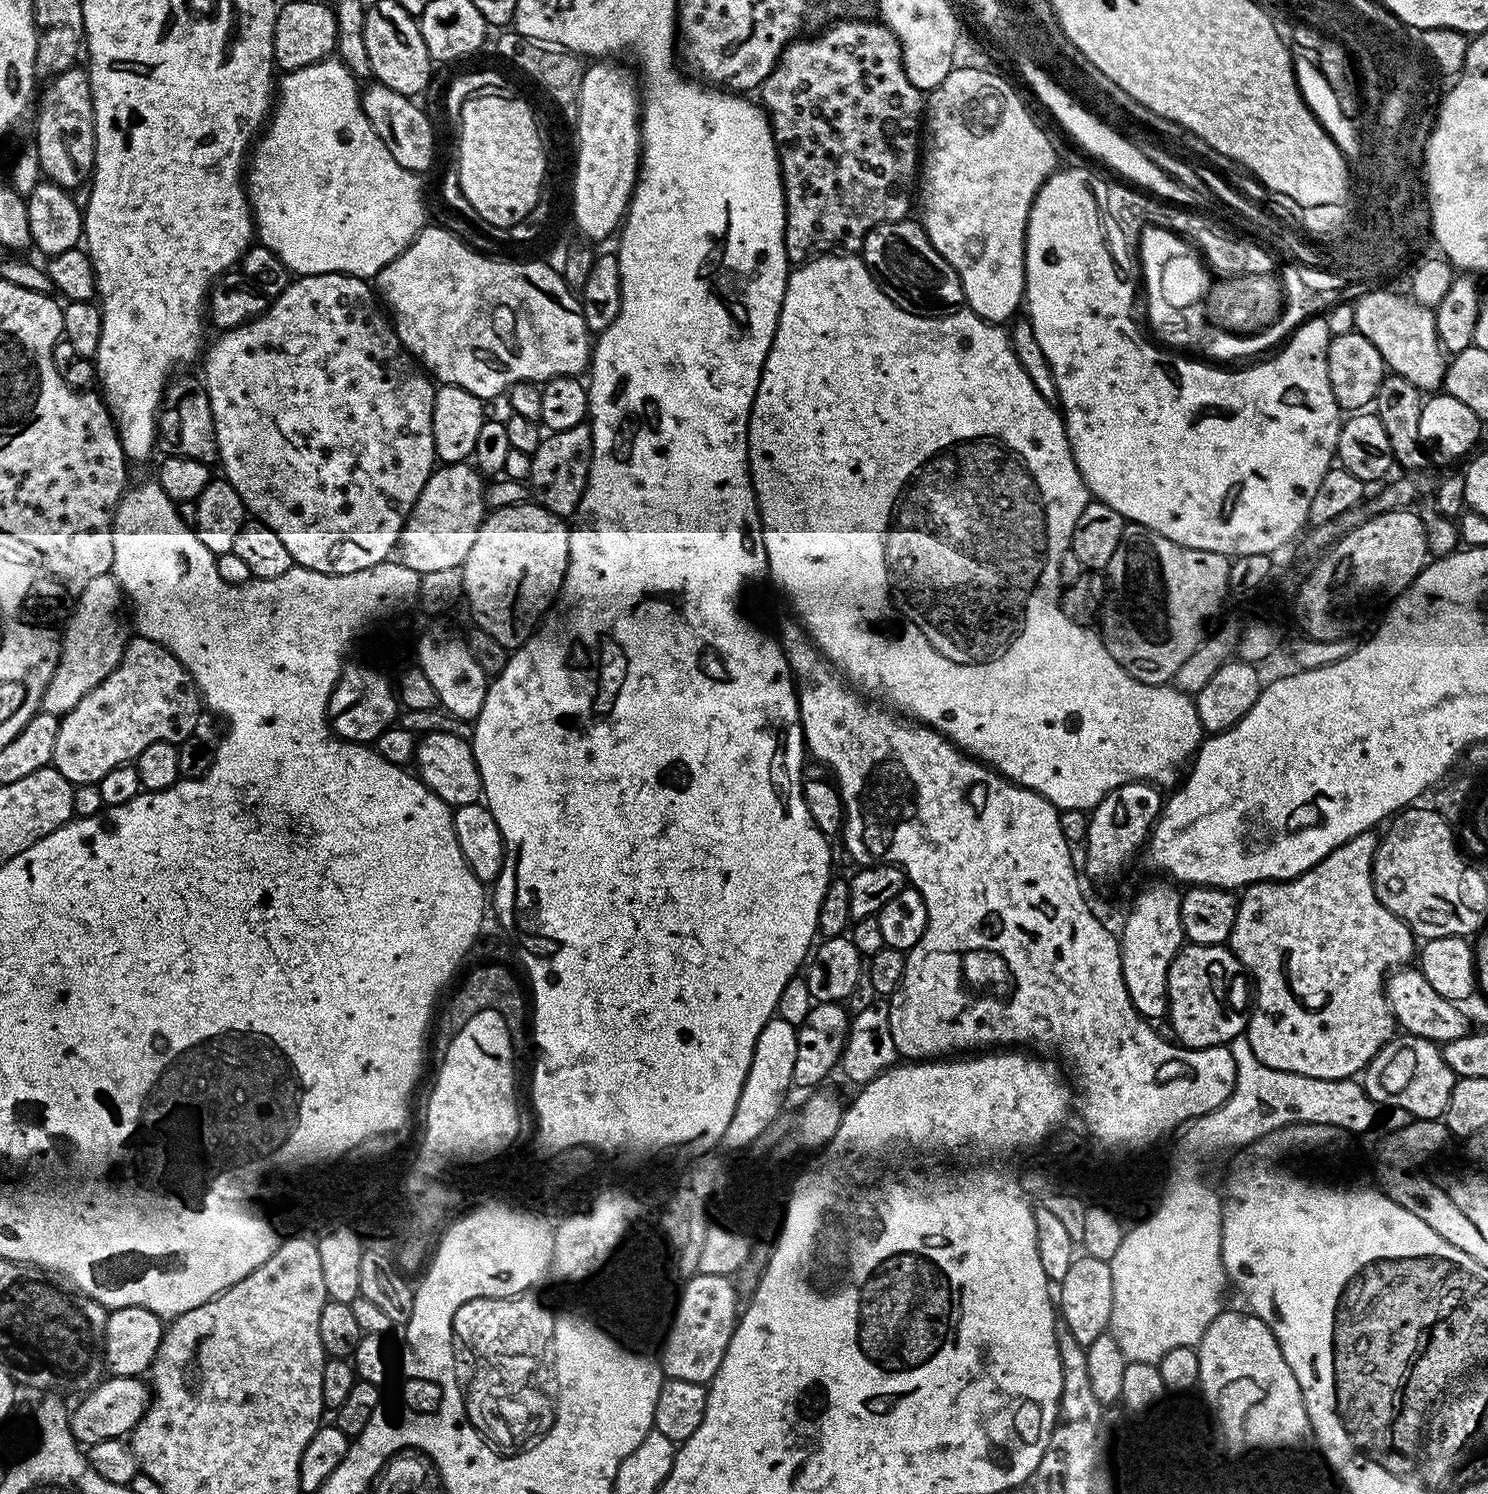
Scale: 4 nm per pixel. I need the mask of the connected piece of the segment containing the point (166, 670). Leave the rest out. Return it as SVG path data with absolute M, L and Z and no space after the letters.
M143 638L133 639L129 643L127 650L125 650L124 657L118 662L116 669L102 682L98 682L98 686L94 686L94 690L90 690L90 694L86 694L86 698L82 698L82 702L78 702L78 706L74 706L74 710L70 710L67 714L60 717L58 739L54 741L54 758L52 759L51 767L57 768L74 786L78 784L99 784L105 774L110 774L110 770L135 761L136 756L142 754L142 750L146 750L146 746L151 746L153 742L170 742L179 746L183 740L187 740L189 736L197 731L196 723L200 720L200 712L202 713L200 691L197 690L192 676L184 669L182 662L176 657L175 653L153 640L145 640Z

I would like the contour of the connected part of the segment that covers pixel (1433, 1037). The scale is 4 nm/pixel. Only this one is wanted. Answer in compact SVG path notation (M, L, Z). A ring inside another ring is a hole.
M1401 966L1389 971L1384 982L1384 997L1390 1006L1392 1016L1397 1025L1410 1036L1420 1036L1424 1040L1443 1042L1467 1036L1470 1031L1470 1023L1467 1018L1456 1008L1453 1001L1442 998L1430 982L1426 982L1419 967Z

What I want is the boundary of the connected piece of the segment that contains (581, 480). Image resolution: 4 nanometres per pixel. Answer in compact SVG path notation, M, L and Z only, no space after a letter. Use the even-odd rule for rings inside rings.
M585 422L570 426L570 430L548 432L531 455L531 495L535 503L550 514L561 518L575 517L582 502L582 494L588 485L588 471L592 461L592 425Z

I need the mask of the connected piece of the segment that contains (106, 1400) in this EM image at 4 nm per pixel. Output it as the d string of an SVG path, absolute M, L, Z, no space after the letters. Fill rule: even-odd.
M109 1375L100 1381L95 1388L79 1397L80 1405L71 1409L72 1433L81 1445L94 1442L119 1440L127 1437L136 1423L143 1418L152 1401L149 1385L138 1376Z

